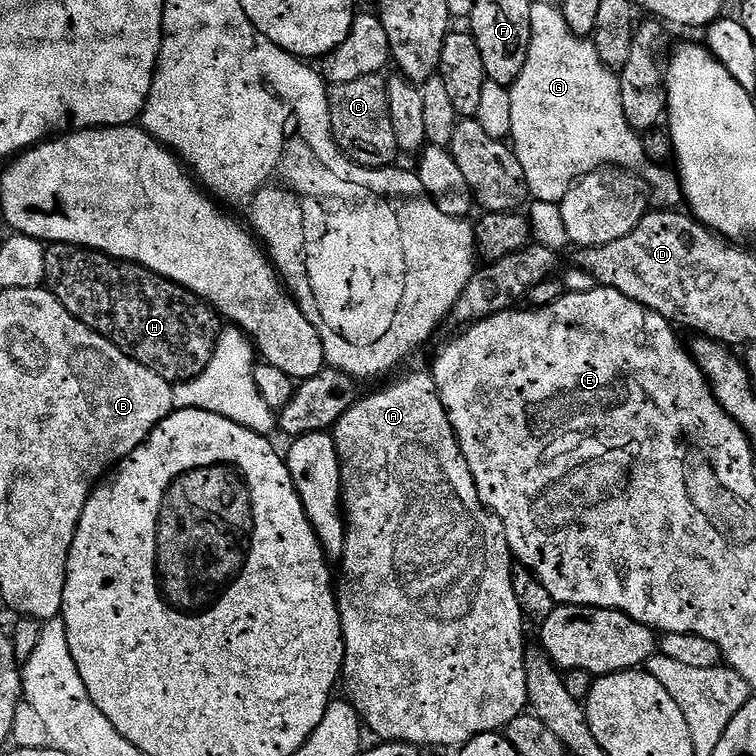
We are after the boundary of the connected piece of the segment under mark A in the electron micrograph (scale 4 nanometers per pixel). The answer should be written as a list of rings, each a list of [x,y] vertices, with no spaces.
[[[427,371],[416,372],[413,376],[408,376],[405,380],[400,380],[397,384],[392,384],[389,388],[382,389],[381,392],[372,392],[369,396],[361,395],[357,399],[356,404],[350,406],[350,410],[346,410],[346,414],[342,414],[342,418],[337,422],[335,428],[331,429],[330,436],[331,439],[336,441],[338,458],[340,459],[340,495],[342,497],[342,507],[344,509],[348,530],[344,554],[339,561],[339,564],[341,563],[340,568],[344,571],[344,577],[341,580],[339,577],[338,587],[336,588],[336,605],[340,608],[340,621],[342,622],[342,634],[344,635],[342,684],[343,687],[344,684],[348,687],[348,693],[346,693],[347,699],[356,708],[356,713],[360,715],[363,727],[367,731],[369,728],[376,735],[376,738],[379,738],[381,741],[397,740],[398,742],[407,742],[407,744],[415,744],[417,746],[429,744],[432,748],[453,748],[453,750],[459,749],[483,732],[500,732],[501,730],[507,729],[508,724],[514,722],[514,718],[525,715],[526,709],[528,708],[526,662],[524,661],[524,653],[526,651],[526,643],[524,644],[524,624],[526,625],[526,618],[518,606],[518,598],[514,598],[514,586],[512,585],[514,557],[512,548],[508,545],[506,530],[502,526],[502,522],[480,500],[478,486],[474,482],[474,474],[470,474],[470,466],[462,454],[456,432],[450,426],[450,418],[442,406],[440,396],[436,393],[436,384],[433,382],[431,375]]]

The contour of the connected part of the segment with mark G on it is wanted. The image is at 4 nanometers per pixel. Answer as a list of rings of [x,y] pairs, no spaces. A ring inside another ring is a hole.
[[[533,3],[530,10],[530,46],[526,66],[510,89],[512,134],[510,147],[526,174],[528,195],[534,201],[559,205],[572,185],[580,177],[599,168],[615,166],[625,168],[643,180],[649,193],[650,204],[656,210],[676,210],[685,203],[684,186],[671,167],[655,164],[642,150],[641,133],[635,132],[622,114],[622,94],[617,73],[607,68],[598,58],[598,50],[591,39],[576,36],[567,25],[566,18],[555,3]]]

